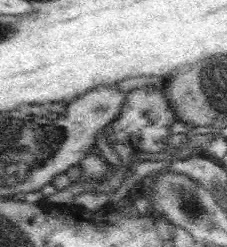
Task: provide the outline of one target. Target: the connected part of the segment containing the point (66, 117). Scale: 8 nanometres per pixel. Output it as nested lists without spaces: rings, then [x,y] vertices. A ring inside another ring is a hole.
[[[118,82],[114,84],[102,84],[64,104],[57,114],[50,115],[50,125],[60,127],[62,133],[64,133],[64,139],[60,143],[60,149],[40,169],[34,169],[30,173],[28,181],[24,181],[22,185],[16,186],[16,191],[19,191],[19,195],[38,191],[46,184],[51,184],[61,174],[73,175],[78,172],[82,168],[81,163],[83,159],[88,153],[96,149],[96,133],[101,131],[109,123],[112,123],[121,114],[123,105],[127,102],[127,99],[128,93],[126,94],[118,86]]]

